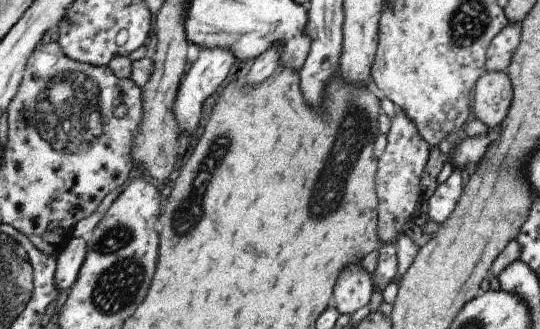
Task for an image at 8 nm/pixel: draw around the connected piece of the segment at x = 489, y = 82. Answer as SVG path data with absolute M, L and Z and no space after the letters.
M485 72L473 88L472 119L481 121L488 129L500 125L512 100L512 87L503 72Z

